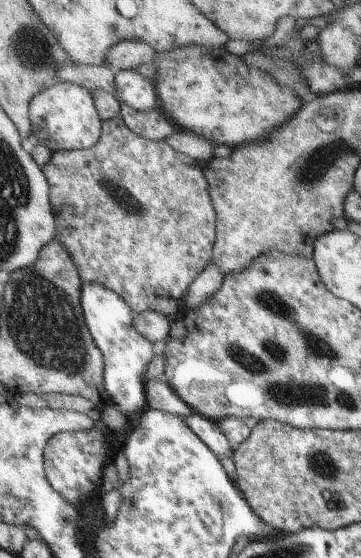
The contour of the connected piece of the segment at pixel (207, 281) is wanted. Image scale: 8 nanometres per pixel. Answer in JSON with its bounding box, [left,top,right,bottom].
[185,261,223,309]

